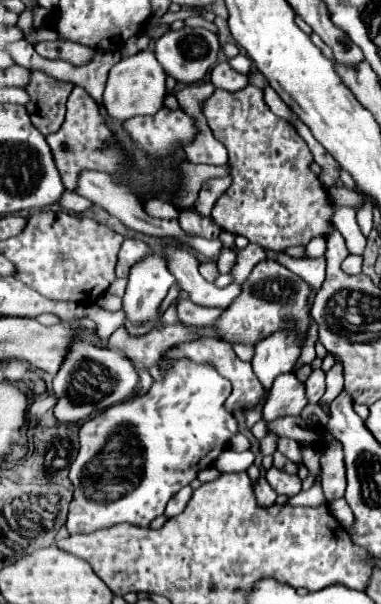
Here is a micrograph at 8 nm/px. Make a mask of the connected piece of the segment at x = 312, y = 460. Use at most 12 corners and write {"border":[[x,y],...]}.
{"border":[[312,445],[302,451],[314,481],[320,475],[320,451]]}

